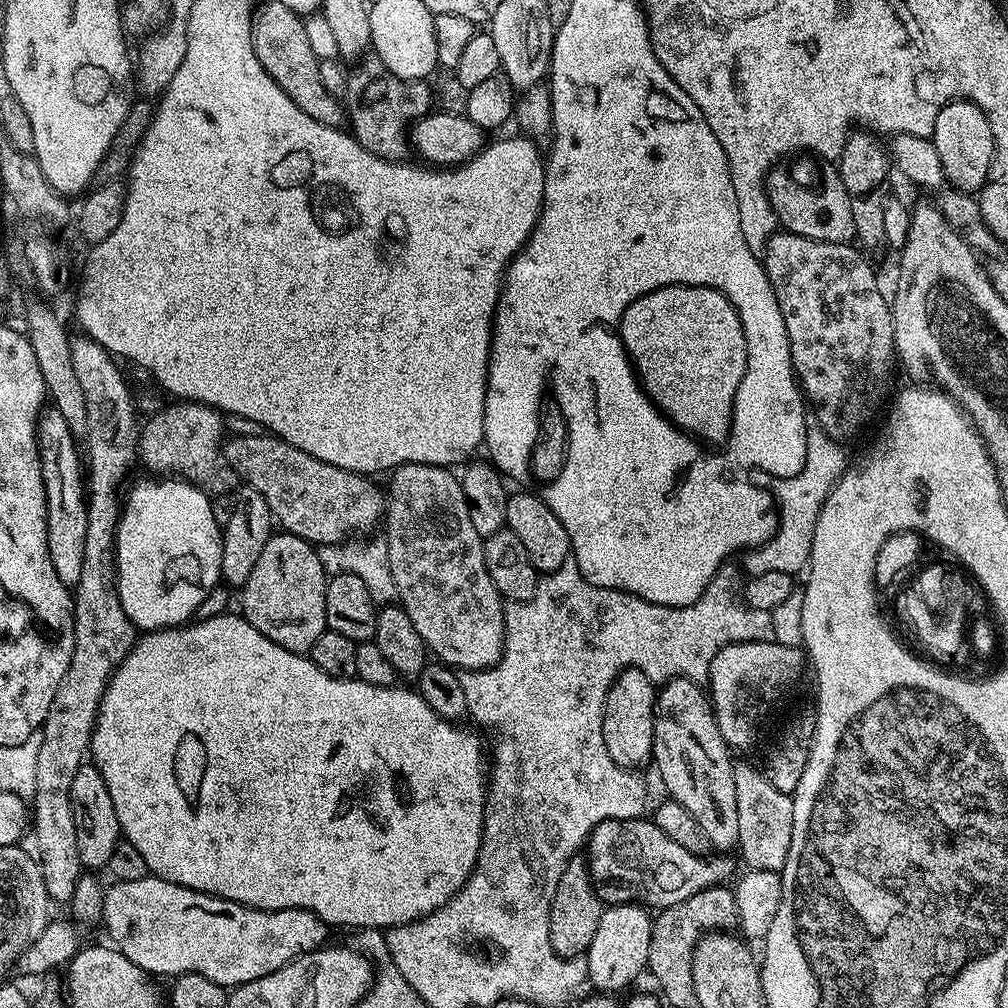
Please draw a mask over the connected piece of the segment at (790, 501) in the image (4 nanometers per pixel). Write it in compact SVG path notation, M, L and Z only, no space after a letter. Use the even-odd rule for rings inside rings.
M812 422L808 425L806 438L806 462L799 465L793 476L771 485L770 491L778 509L776 532L759 548L743 553L744 568L752 576L761 576L770 570L782 570L793 574L803 573L808 566L814 542L814 526L818 526L818 514L831 494L832 487L840 481L846 467L844 452L837 441L832 440L820 429L820 425Z

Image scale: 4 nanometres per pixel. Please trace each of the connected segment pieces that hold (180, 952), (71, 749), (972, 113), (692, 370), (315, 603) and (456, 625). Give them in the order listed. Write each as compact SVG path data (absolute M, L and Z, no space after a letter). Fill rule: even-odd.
M151 874L134 882L117 880L105 887L102 928L108 931L107 939L114 947L126 954L126 958L130 958L130 962L134 962L134 966L144 972L167 978L175 978L183 972L193 972L210 978L210 982L220 984L226 990L254 982L266 974L274 974L274 970L286 966L294 958L316 951L327 941L324 939L330 932L329 925L306 908L287 908L277 912L248 908L245 904L190 890Z
M76 334L71 337L70 354L74 358L74 371L78 383L86 398L86 426L88 434L88 452L86 448L86 490L88 513L86 514L86 542L82 546L82 574L74 585L72 613L74 614L74 654L70 658L70 666L50 702L50 710L39 729L42 746L38 746L38 766L34 769L34 794L30 798L30 840L36 843L35 859L42 870L44 885L48 891L49 901L71 901L74 886L82 875L82 865L78 858L78 842L74 839L74 814L70 814L70 785L74 783L74 774L78 766L85 763L90 752L92 741L92 726L96 712L100 708L100 700L104 697L104 686L112 677L116 665L123 660L138 638L137 629L133 628L130 618L126 618L126 610L122 610L122 602L116 589L116 527L120 521L122 507L122 489L128 471L138 458L141 421L138 417L134 396L128 393L128 384L120 373L121 365L117 357L101 346L96 340L86 335Z
M951 100L942 106L938 118L930 121L930 127L930 139L934 150L938 150L938 158L942 158L947 183L960 192L979 193L993 175L992 155L996 153L994 134L986 114L970 100Z
M666 284L657 286L654 291L642 294L642 298L638 298L634 302L630 302L630 306L626 306L626 310L620 319L618 335L620 341L624 344L624 350L627 352L629 360L632 361L632 367L636 369L641 388L648 395L648 399L660 409L661 413L671 420L681 432L687 432L689 436L697 441L703 442L705 440L708 444L723 445L728 439L728 433L732 431L734 398L738 394L738 386L746 374L746 366L748 365L746 334L734 305L717 288L703 288L700 284Z
M283 530L269 536L250 578L246 578L240 604L242 615L270 642L291 652L311 653L318 634L328 628L326 622L326 586L329 573L324 571L319 551L307 540Z
M400 464L398 467L391 469L390 477L392 481L389 482L388 488L386 484L386 524L388 520L388 533L386 533L386 539L388 541L388 561L390 562L390 574L394 578L394 586L396 587L396 595L398 597L399 607L406 610L406 614L410 614L410 622L414 622L414 630L418 630L418 634L422 634L424 644L428 647L429 653L439 663L448 665L453 670L463 670L466 672L479 672L481 668L492 668L497 662L500 661L500 655L504 649L504 609L506 607L506 601L503 596L500 595L500 591L494 586L494 582L490 578L490 574L486 570L486 558L484 557L484 541L478 534L478 530L474 530L474 522L470 522L470 510L468 509L468 503L464 497L464 491L460 485L460 476L457 475L451 467L443 464Z

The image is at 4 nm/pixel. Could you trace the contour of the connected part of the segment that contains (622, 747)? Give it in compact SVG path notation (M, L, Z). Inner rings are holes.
M627 668L618 674L610 686L604 703L602 718L602 738L610 758L619 768L639 769L639 764L652 760L652 739L654 738L654 718L656 717L656 694L658 688L642 670Z

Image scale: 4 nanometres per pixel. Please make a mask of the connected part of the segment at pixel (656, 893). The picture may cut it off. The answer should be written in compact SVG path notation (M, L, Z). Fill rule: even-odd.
M648 818L607 820L599 824L586 841L588 874L596 886L596 892L608 906L639 904L649 910L659 910L674 906L678 902L686 902L686 898L694 898L694 894L702 890L723 885L728 879L733 879L732 864L728 859L724 854L712 854L705 858L678 846L674 838L666 838L666 834L662 834L656 823Z

